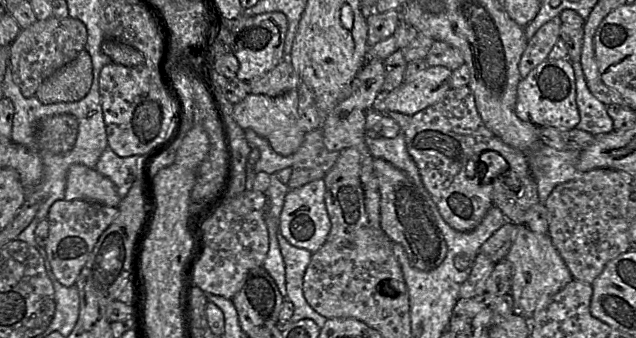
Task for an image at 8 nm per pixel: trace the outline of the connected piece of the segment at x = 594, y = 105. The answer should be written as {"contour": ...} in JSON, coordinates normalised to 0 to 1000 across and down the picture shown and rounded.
{"contour":[[[907,157],[898,160],[893,180],[901,198],[906,240],[906,305],[912,340],[906,382],[934,402],[962,393],[964,358],[954,334],[956,314],[942,299],[925,263],[914,186],[907,183]]]}

